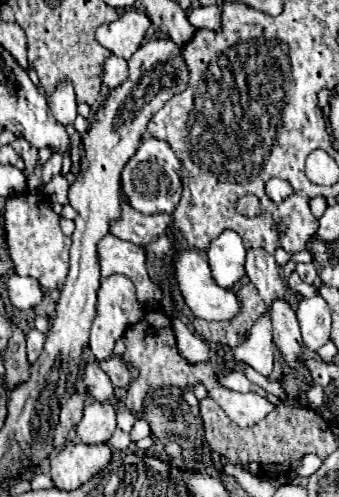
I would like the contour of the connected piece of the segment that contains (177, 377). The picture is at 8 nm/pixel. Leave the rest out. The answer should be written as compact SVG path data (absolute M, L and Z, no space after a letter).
M148 310L144 320L130 326L124 332L124 342L126 342L126 354L124 354L124 362L132 364L134 368L140 370L140 376L128 386L128 394L126 394L126 408L132 412L140 412L144 406L144 396L150 390L160 390L160 388L188 388L194 386L198 382L202 382L208 388L208 394L212 400L216 400L222 408L226 408L226 390L218 386L216 376L220 374L220 368L216 364L208 364L208 362L200 362L200 364L188 364L176 350L176 340L174 340L174 332L172 332L172 324L164 314L158 314L156 310Z

